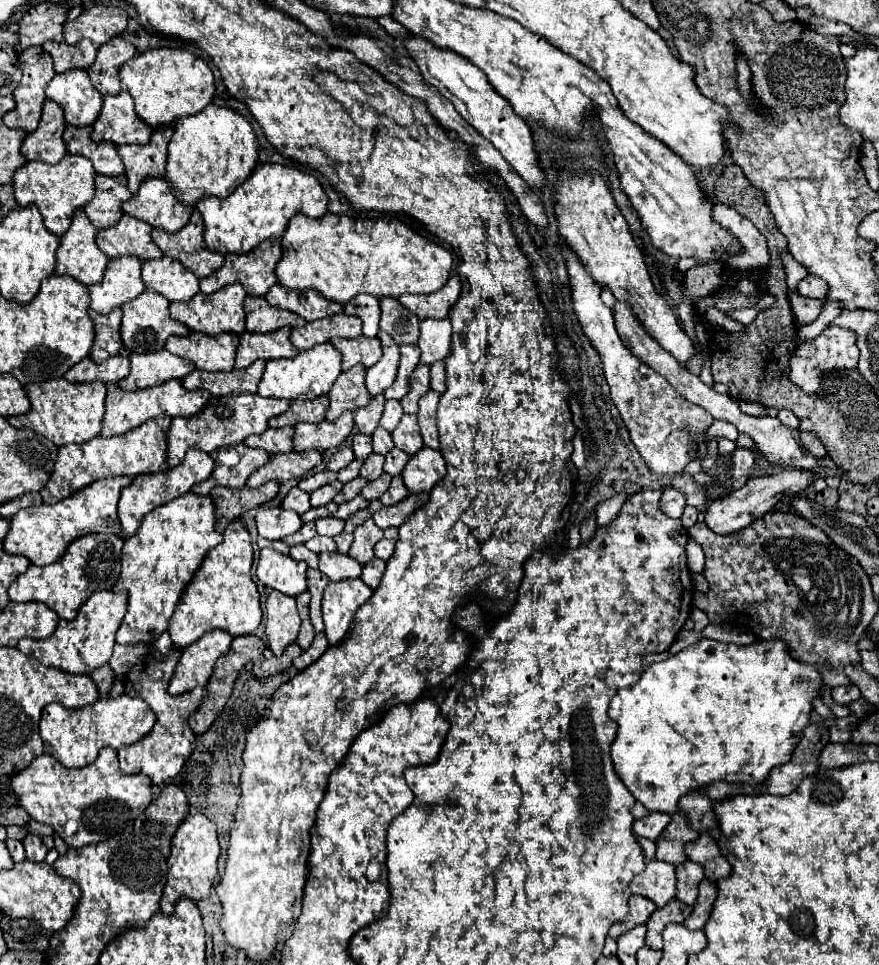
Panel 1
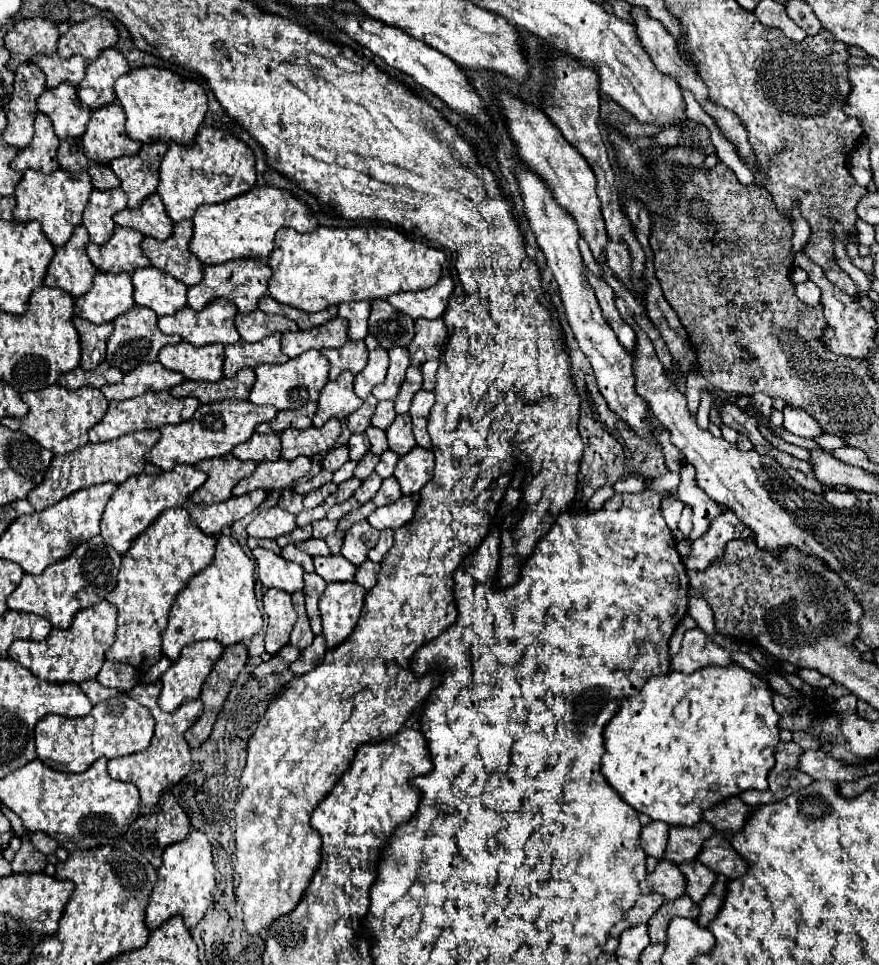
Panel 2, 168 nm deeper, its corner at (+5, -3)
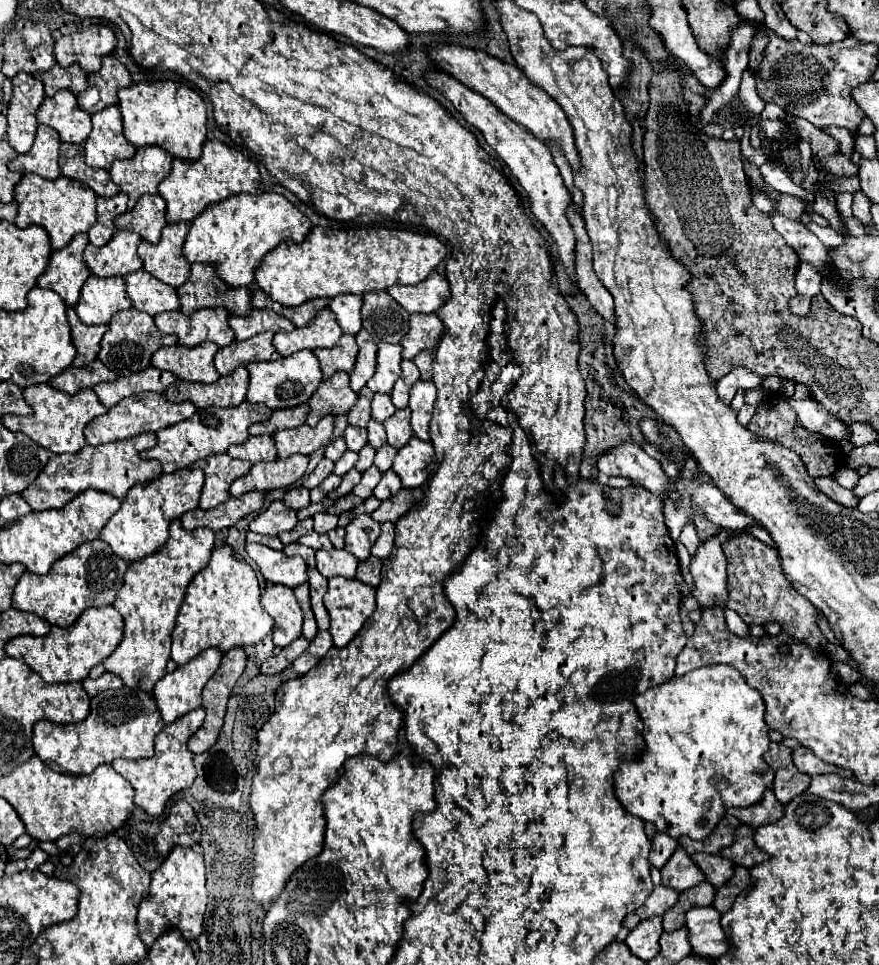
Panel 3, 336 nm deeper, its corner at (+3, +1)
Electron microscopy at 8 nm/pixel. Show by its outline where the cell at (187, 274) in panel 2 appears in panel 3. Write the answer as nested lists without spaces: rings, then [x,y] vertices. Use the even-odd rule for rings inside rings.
[[[189,221],[167,225],[165,231],[161,231],[161,241],[157,245],[141,241],[139,257],[143,259],[143,269],[167,285],[181,287],[191,271],[191,263],[183,255],[189,227]]]

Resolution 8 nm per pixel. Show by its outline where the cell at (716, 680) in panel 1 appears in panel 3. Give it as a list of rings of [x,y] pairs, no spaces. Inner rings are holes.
[[[699,667],[661,685],[649,687],[645,693],[637,695],[633,703],[643,721],[641,737],[645,741],[645,751],[637,759],[621,759],[613,785],[621,805],[643,821],[655,823],[657,831],[675,839],[681,835],[705,839],[725,815],[727,807],[749,807],[757,803],[773,783],[773,771],[763,759],[771,743],[769,727],[765,723],[765,703],[761,693],[749,687],[733,667]]]

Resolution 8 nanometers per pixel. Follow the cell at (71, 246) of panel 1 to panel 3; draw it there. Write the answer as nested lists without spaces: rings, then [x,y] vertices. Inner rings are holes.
[[[77,233],[67,247],[53,251],[45,273],[37,281],[39,287],[53,289],[55,293],[59,293],[69,307],[77,305],[81,287],[91,275],[89,267],[83,261],[83,251],[87,243],[87,233]]]

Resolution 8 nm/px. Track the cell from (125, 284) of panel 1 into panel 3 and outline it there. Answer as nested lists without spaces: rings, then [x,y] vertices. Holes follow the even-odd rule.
[[[91,275],[75,307],[79,319],[87,325],[107,325],[113,313],[131,307],[123,277]]]

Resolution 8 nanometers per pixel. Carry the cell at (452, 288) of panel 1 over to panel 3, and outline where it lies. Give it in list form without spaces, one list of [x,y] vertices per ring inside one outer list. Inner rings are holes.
[[[437,271],[419,285],[393,285],[387,293],[409,313],[435,313],[451,297],[447,277]]]

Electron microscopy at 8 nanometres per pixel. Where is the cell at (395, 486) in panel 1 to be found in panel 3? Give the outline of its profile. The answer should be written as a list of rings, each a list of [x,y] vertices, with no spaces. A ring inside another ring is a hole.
[[[387,471],[387,473],[383,473],[383,477],[381,477],[379,485],[375,487],[375,493],[373,493],[373,495],[375,495],[377,499],[385,501],[385,499],[393,497],[399,489],[401,489],[399,475],[397,475],[397,473],[393,473],[393,471]]]

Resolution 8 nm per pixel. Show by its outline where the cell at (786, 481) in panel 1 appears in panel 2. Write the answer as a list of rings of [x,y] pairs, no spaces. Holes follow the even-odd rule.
[[[729,509],[723,511],[723,515],[711,521],[709,531],[693,543],[691,555],[685,559],[685,569],[695,569],[695,571],[707,569],[711,563],[723,557],[725,545],[729,541],[747,539],[747,537],[751,537],[749,527],[745,527],[743,521],[735,519],[735,515]]]

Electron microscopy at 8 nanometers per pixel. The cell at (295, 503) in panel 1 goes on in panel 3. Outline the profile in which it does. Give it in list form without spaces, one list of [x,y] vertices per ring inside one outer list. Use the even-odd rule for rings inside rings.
[[[291,487],[291,489],[287,489],[283,501],[293,511],[299,511],[301,507],[307,507],[311,503],[309,501],[309,491],[305,487]]]

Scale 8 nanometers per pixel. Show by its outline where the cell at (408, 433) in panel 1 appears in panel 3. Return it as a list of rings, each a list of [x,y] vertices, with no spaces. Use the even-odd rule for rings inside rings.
[[[399,409],[393,417],[389,417],[385,421],[385,429],[387,429],[387,443],[395,449],[401,449],[411,437],[413,437],[413,429],[411,429],[411,409]]]

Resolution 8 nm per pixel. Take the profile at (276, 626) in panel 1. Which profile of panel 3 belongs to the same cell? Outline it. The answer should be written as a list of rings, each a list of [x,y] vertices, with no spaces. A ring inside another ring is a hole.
[[[269,585],[261,593],[261,605],[275,619],[273,643],[277,647],[285,647],[301,635],[303,611],[297,605],[297,599],[295,599],[291,587]]]

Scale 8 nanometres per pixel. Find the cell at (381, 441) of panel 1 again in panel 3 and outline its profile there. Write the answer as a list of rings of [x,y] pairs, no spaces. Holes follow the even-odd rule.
[[[369,421],[369,425],[367,425],[367,429],[369,429],[369,445],[373,445],[375,449],[379,449],[381,445],[385,445],[387,443],[387,437],[385,437],[385,427],[383,427],[383,423],[379,423],[379,421]]]

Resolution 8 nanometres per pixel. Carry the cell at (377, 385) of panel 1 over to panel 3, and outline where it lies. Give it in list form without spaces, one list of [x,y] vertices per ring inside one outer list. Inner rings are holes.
[[[365,329],[357,333],[357,345],[359,345],[359,355],[355,369],[351,371],[351,389],[355,393],[359,393],[365,387],[365,383],[373,377],[377,367],[377,345],[373,343],[371,335]]]

